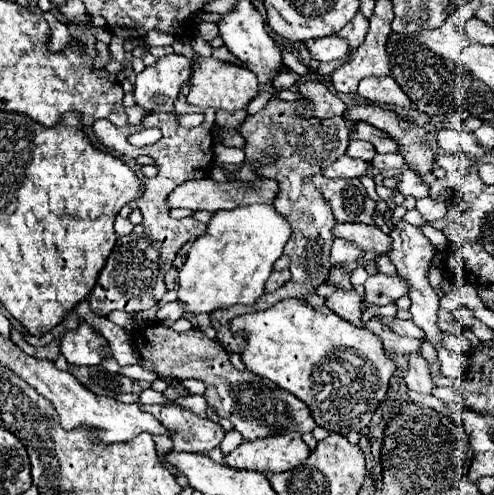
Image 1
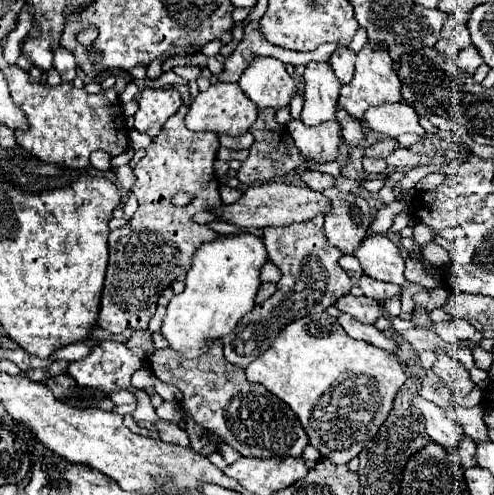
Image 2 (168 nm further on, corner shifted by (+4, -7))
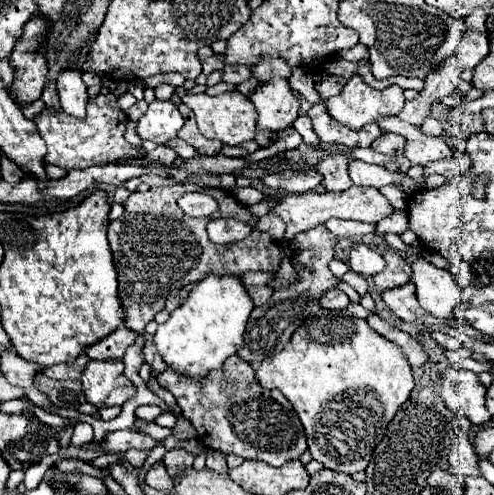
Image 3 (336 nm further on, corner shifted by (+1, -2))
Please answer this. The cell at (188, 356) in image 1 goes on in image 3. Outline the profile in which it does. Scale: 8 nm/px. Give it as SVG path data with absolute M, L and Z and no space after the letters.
M230 356L222 364L222 370L210 372L202 382L182 378L182 374L170 368L156 374L156 380L176 396L182 416L192 422L198 440L212 450L282 466L288 460L300 458L308 448L304 428L290 402L278 390L262 388L254 378L252 366L238 356Z

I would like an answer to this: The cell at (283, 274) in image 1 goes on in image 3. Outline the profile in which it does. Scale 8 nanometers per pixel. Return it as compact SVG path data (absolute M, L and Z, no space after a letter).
M248 286L246 290L250 290L250 296L252 296L252 300L254 300L256 306L268 302L268 298L270 298L272 292L274 292L270 286Z

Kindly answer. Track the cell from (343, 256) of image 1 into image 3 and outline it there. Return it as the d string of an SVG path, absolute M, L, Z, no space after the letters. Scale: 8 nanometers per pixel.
M412 282L394 288L394 290L384 290L382 292L384 304L402 320L406 322L428 322L428 324L444 324L446 320L434 318L426 310L420 308L415 294L415 285Z

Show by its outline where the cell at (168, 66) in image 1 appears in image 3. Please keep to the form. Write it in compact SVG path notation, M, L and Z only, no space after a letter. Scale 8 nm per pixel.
M154 100L148 106L148 112L138 120L138 134L142 140L166 144L176 138L182 124L184 118L172 100Z

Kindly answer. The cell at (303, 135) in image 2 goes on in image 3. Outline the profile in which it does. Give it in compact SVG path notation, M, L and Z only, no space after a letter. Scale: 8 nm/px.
M318 148L320 160L316 164L316 170L324 176L322 184L328 192L340 192L352 186L352 180L348 176L348 158L342 150L334 148Z

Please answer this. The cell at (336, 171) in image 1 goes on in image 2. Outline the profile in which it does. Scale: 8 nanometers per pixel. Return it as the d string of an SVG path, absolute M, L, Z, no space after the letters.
M305 171L305 173L301 173L297 177L297 181L301 185L313 189L313 191L325 191L325 189L335 185L335 179L331 175L327 175L327 173L321 173L321 171Z

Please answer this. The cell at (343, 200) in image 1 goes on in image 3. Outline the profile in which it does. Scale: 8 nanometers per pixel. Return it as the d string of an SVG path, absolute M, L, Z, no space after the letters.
M354 242L350 246L350 258L348 264L354 272L362 274L362 276L372 276L376 272L380 272L384 268L384 258L378 250L372 250L370 246L366 246L364 242Z

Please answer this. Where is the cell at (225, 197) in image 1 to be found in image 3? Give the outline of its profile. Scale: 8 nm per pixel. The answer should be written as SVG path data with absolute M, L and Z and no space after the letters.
M352 186L342 192L306 192L306 194L278 194L276 204L270 210L272 214L280 216L288 226L288 238L294 238L296 232L308 230L316 224L322 224L330 218L342 218L342 220L360 220L360 222L378 222L384 216L392 214L392 206L388 200L380 194L378 188L368 186Z

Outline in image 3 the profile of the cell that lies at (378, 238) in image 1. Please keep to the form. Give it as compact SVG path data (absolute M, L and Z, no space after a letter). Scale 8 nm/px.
M392 248L384 250L384 260L386 260L386 268L380 274L374 274L374 284L380 290L388 290L388 288L396 288L402 286L410 280L410 262L398 254Z

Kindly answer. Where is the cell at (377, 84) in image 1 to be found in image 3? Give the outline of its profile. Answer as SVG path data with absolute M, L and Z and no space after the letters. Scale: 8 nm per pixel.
M382 116L376 122L384 132L394 132L406 138L406 158L410 160L412 166L420 166L438 158L452 156L452 150L448 148L444 138L434 138L426 136L420 126L410 126L410 122L402 122L400 116Z

